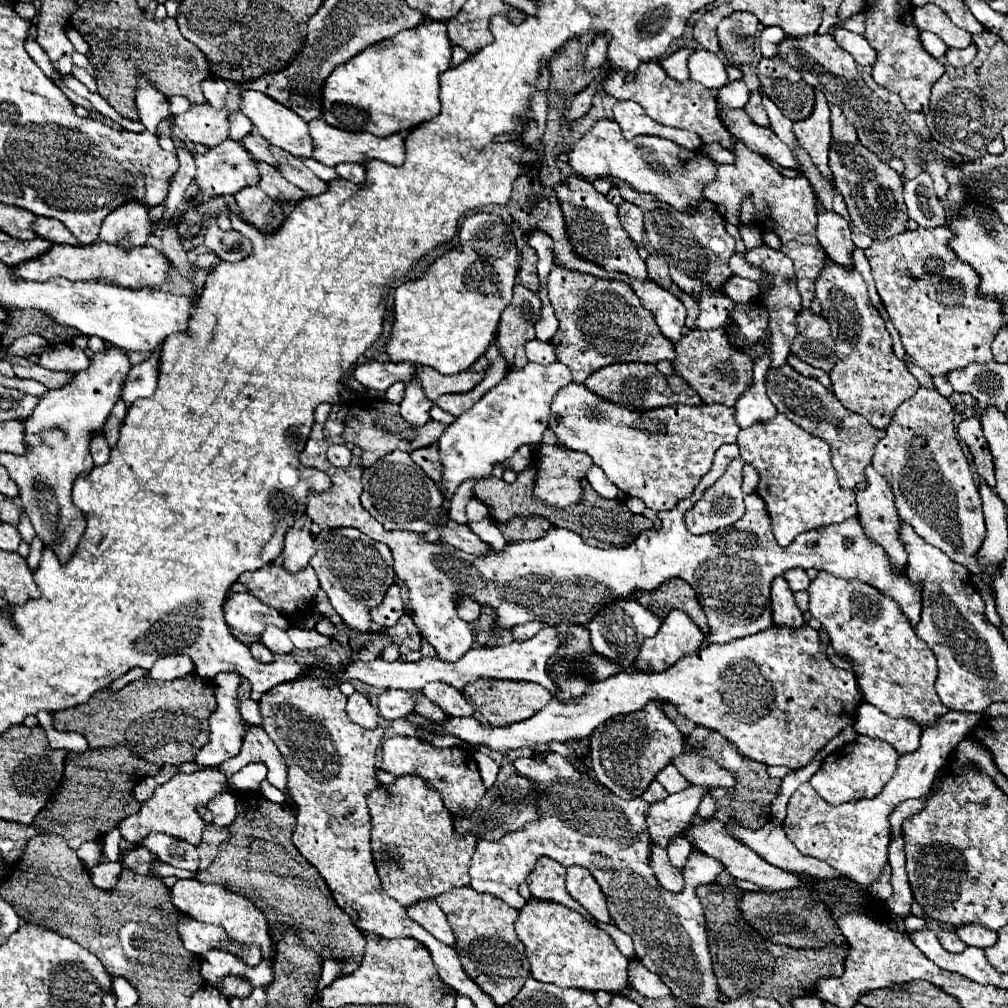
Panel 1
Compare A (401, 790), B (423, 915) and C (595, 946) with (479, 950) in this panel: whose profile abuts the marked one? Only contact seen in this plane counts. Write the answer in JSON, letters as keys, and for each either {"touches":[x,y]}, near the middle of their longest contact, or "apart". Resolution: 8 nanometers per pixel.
{"A":{"touches":[451,890]},"B":{"touches":[447,920]},"C":{"touches":[522,944]}}

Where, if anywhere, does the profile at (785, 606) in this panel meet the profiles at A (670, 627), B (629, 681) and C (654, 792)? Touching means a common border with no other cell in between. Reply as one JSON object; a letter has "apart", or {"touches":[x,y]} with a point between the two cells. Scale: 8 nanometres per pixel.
{"A":"apart","B":{"touches":[789,626]},"C":"apart"}

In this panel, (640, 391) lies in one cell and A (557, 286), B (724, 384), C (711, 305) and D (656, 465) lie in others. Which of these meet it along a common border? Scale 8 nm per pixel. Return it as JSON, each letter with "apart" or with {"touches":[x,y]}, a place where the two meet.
{"A":{"touches":[617,362]},"B":{"touches":[690,387]},"C":"apart","D":{"touches":[637,410]}}

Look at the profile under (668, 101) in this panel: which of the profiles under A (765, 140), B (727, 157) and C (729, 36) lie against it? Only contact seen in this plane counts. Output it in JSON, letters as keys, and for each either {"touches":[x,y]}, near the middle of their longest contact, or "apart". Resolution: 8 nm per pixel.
{"A":{"touches":[722,122]},"B":{"touches":[718,144]},"C":"apart"}

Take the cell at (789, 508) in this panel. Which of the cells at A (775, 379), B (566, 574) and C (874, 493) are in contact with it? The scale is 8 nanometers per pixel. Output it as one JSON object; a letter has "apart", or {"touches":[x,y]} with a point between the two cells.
{"A":{"touches":[823,441]},"B":{"touches":[796,535]},"C":{"touches":[856,504]}}

